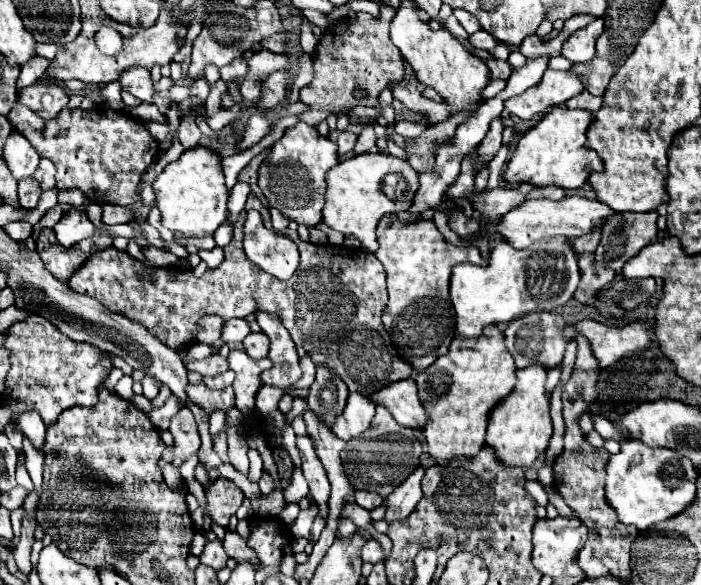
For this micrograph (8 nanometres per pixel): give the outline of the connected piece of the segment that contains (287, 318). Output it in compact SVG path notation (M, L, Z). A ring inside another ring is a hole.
M244 213L234 225L234 239L228 247L224 247L224 261L218 269L208 269L200 279L192 275L192 271L180 271L180 269L168 269L158 267L154 271L154 281L148 279L146 267L136 259L108 247L104 251L98 251L92 255L70 279L70 289L76 293L88 295L98 299L104 307L108 307L114 313L122 313L130 317L132 321L140 321L148 329L152 329L154 337L158 337L164 345L170 345L170 349L180 349L184 343L192 343L196 339L198 331L198 319L206 313L216 313L224 317L224 321L234 317L246 317L250 313L268 311L276 313L284 327L290 331L296 345L304 347L306 353L312 357L316 365L324 363L334 373L342 377L342 381L348 385L348 391L360 391L362 395L372 395L380 391L384 385L392 381L400 381L410 377L412 367L402 361L394 349L394 345L388 339L388 331L382 327L382 311L388 301L386 293L386 273L382 263L364 249L346 249L346 247L332 247L332 245L314 245L314 243L300 243L300 267L294 277L288 281L278 281L276 277L270 277L268 273L262 273L258 265L254 265L244 249L242 249L242 223ZM136 271L144 271L146 277L136 277Z

